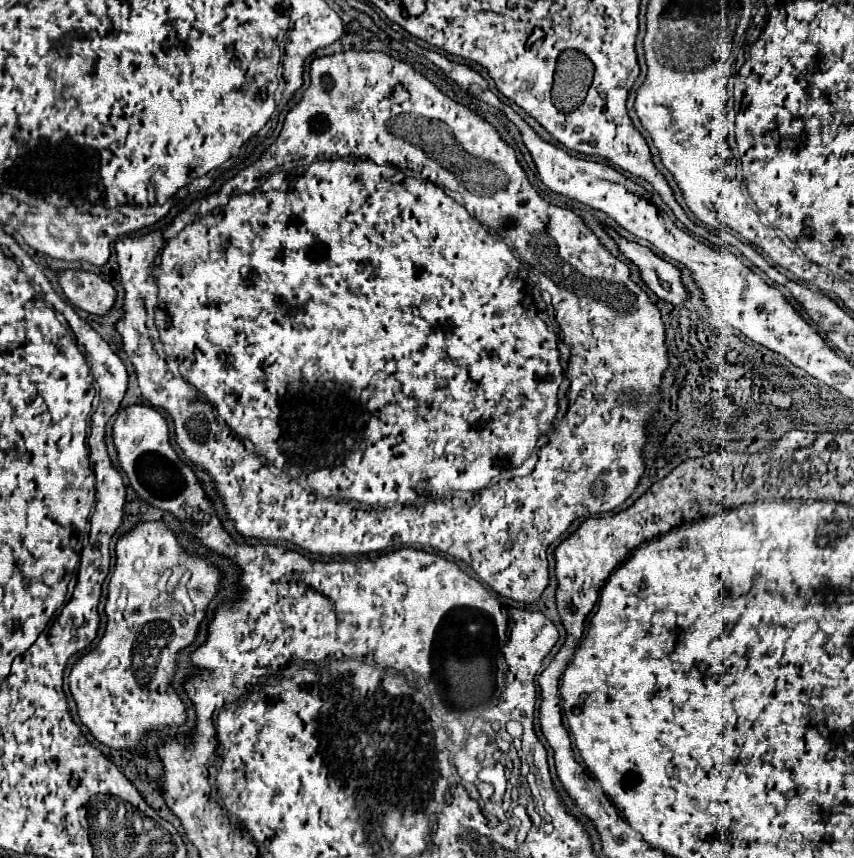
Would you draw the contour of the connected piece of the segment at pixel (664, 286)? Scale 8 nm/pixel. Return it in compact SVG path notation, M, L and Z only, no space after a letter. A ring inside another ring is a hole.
M606 229L616 243L620 245L620 251L638 265L642 279L646 281L646 285L662 299L668 301L672 305L684 305L684 301L690 297L688 289L684 287L682 279L680 279L680 269L664 259L660 259L658 255L654 255L648 247L642 247L638 243L626 241L622 237L618 237L612 229Z

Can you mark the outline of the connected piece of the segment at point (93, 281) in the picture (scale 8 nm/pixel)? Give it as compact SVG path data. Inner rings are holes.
M64 271L60 275L60 287L74 307L98 317L108 315L116 301L114 287L96 273Z

